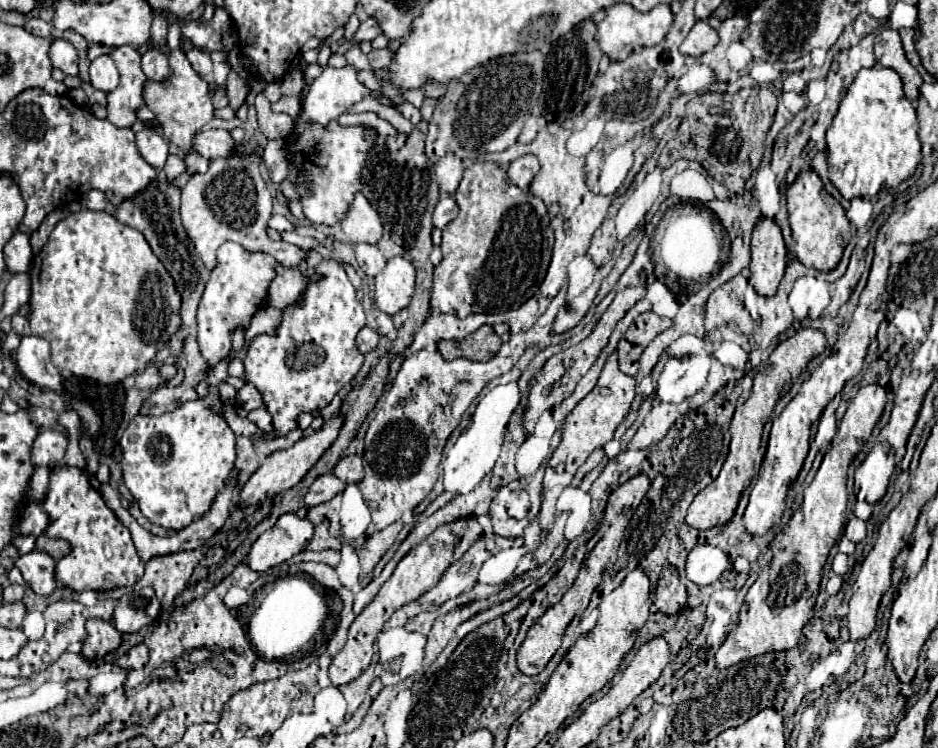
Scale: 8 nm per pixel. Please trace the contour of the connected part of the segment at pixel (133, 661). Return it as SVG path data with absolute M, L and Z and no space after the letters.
M141 643L141 645L131 647L129 653L119 657L115 663L123 669L143 669L147 661L149 661L149 653L147 653L147 647Z

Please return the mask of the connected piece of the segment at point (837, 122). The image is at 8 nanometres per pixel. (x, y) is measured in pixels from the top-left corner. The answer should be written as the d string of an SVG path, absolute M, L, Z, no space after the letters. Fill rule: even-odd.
M873 65L861 69L855 81L849 85L839 111L827 129L827 159L829 159L829 179L839 189L845 199L877 195L881 189L897 187L901 181L909 179L921 161L921 143L917 139L917 115L913 105L905 99L901 77L883 65Z

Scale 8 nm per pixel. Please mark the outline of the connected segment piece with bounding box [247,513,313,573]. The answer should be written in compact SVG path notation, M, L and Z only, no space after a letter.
M285 513L253 543L247 563L253 571L267 571L303 551L311 537L313 525L307 519L299 519L295 513Z

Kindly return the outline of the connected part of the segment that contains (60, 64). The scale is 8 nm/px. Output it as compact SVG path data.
M55 39L53 47L49 49L49 57L55 69L61 69L65 75L79 75L79 55L69 41Z

